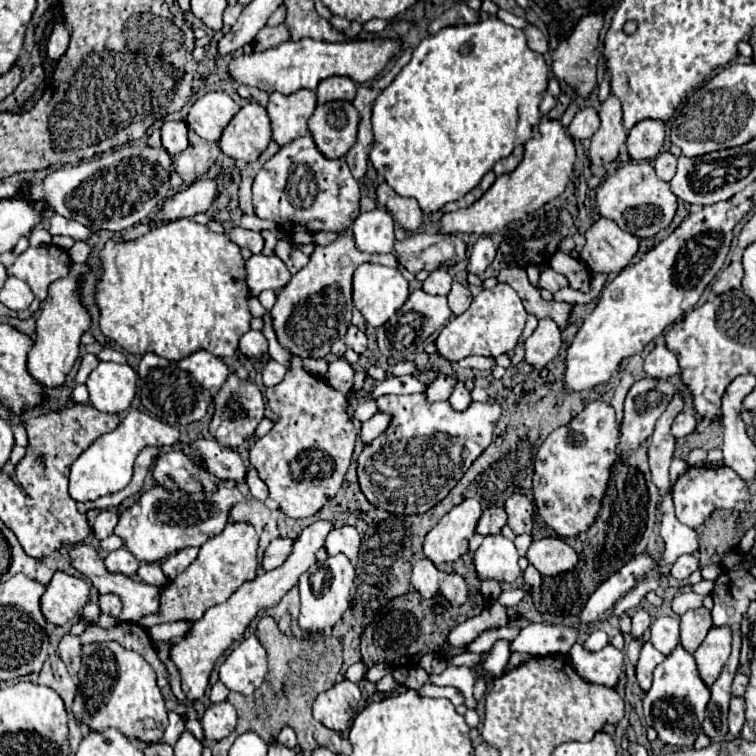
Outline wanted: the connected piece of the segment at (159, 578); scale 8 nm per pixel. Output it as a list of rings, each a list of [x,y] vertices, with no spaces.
[[[141,563],[137,575],[146,583],[162,587],[168,579],[164,575],[162,568],[158,563]]]

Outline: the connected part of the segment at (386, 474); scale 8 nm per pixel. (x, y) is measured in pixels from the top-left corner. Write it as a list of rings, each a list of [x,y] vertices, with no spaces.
[[[424,394],[380,396],[378,410],[390,412],[392,424],[374,442],[364,446],[362,454],[358,456],[358,480],[368,502],[392,514],[424,514],[440,500],[444,500],[462,478],[464,470],[468,470],[470,464],[488,448],[488,444],[492,442],[494,424],[500,418],[498,402],[472,402],[468,410],[456,412],[450,408],[448,402],[430,404]]]

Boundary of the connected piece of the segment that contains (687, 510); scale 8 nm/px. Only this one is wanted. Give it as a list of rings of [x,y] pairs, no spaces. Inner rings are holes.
[[[690,466],[684,474],[678,476],[676,484],[672,486],[672,500],[676,518],[690,526],[698,528],[704,524],[714,510],[744,510],[744,502],[748,500],[748,486],[746,482],[728,466],[708,468],[708,466]]]

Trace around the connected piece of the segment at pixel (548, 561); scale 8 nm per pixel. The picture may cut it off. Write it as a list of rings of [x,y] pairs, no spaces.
[[[542,538],[532,542],[526,558],[542,576],[558,576],[578,564],[578,554],[560,538]]]

